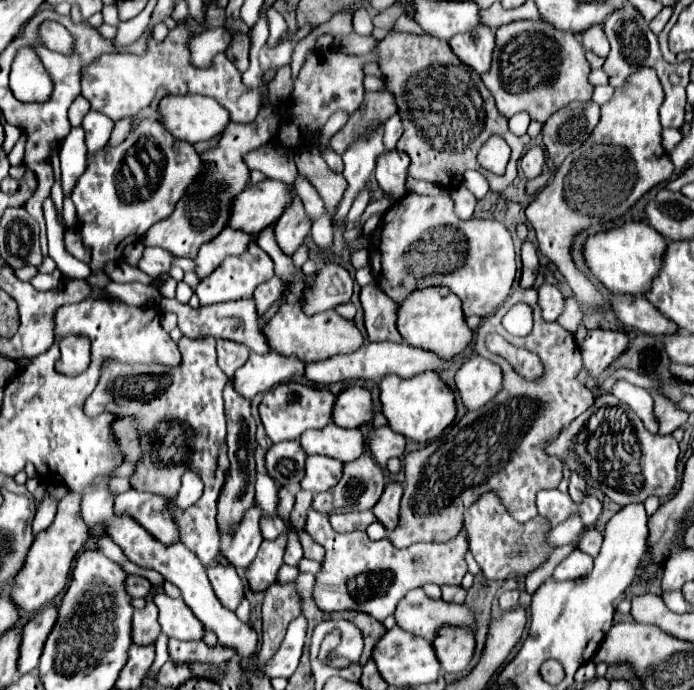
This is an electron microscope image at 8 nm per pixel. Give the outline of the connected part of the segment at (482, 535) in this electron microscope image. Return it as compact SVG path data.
M484 492L464 512L464 530L468 536L468 548L488 580L522 578L542 566L556 550L546 542L550 526L544 522L544 518L530 518L528 522L514 520L494 492Z

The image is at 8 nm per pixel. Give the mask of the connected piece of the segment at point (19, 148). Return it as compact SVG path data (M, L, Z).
M20 126L20 132L22 132L22 136L20 136L20 140L14 144L14 148L12 148L12 152L10 152L10 164L12 166L18 166L20 164L20 160L24 158L24 146L26 146L26 132L24 132L24 128Z

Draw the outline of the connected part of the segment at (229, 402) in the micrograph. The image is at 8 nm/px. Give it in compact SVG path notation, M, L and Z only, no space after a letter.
M232 378L228 386L224 386L224 402L226 402L226 420L228 420L228 456L230 456L230 470L224 484L224 490L218 498L218 528L222 532L234 534L236 526L242 522L242 516L248 508L254 506L254 484L256 484L256 462L254 462L254 448L256 448L256 420L252 416L250 400L236 394L232 386Z

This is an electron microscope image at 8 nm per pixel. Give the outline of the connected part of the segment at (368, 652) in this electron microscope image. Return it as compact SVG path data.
M344 612L344 618L352 620L362 630L362 634L364 634L366 646L364 646L364 652L362 652L362 662L366 664L366 660L372 656L372 650L374 650L378 638L380 638L380 634L384 634L386 628L382 626L382 622L374 620L368 614L360 614L360 612Z

